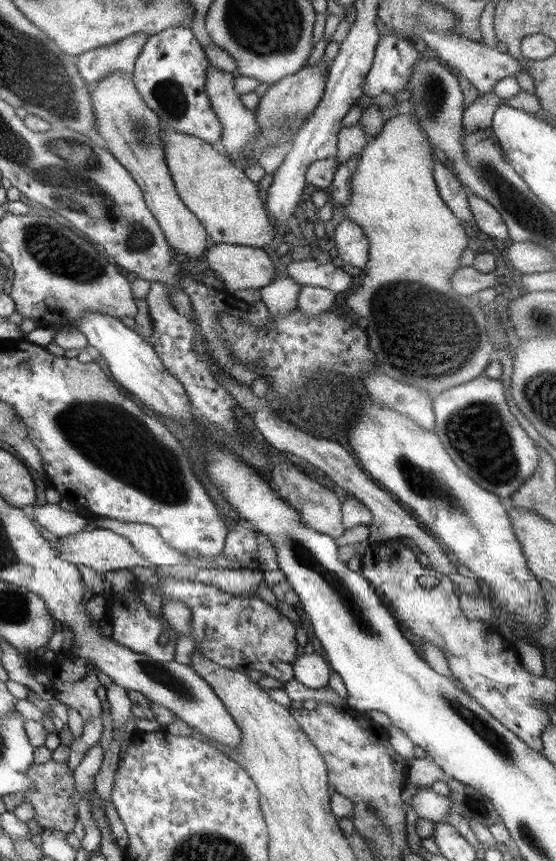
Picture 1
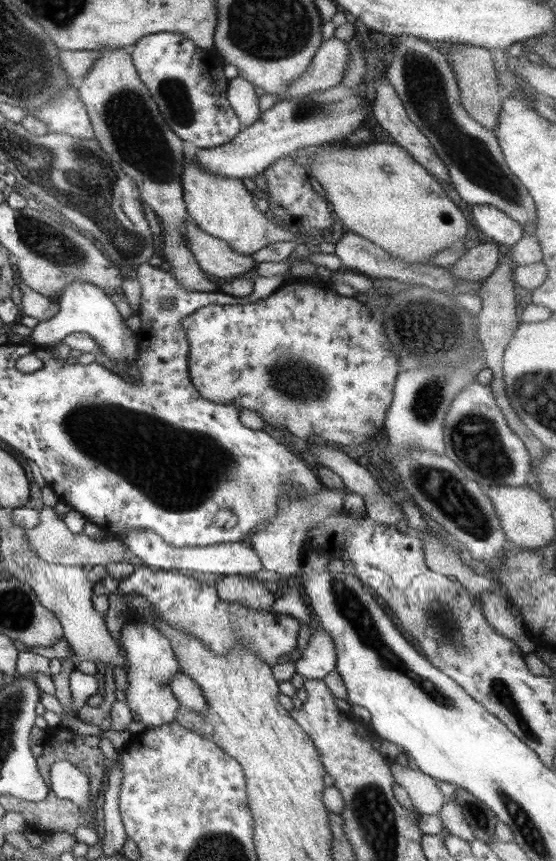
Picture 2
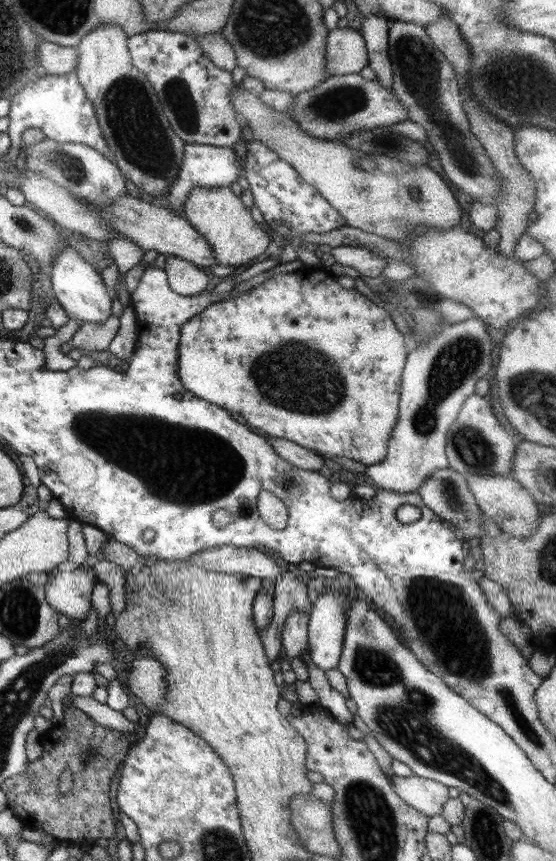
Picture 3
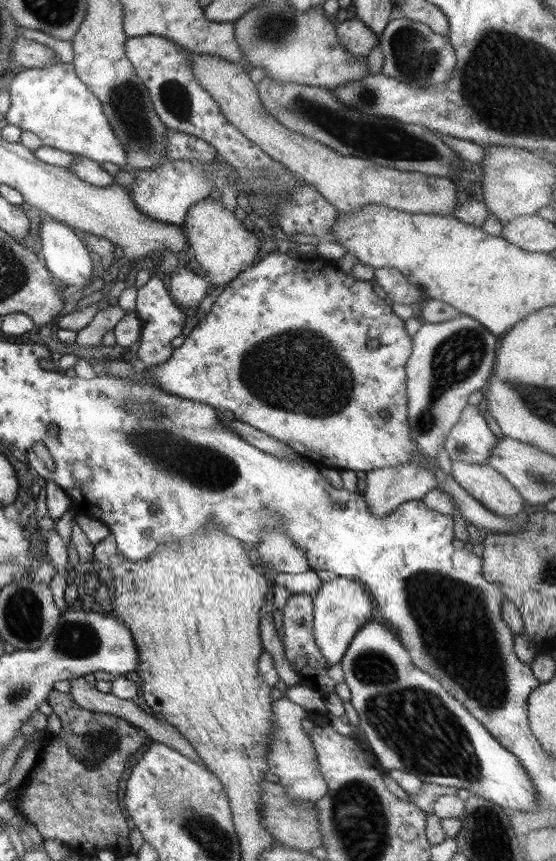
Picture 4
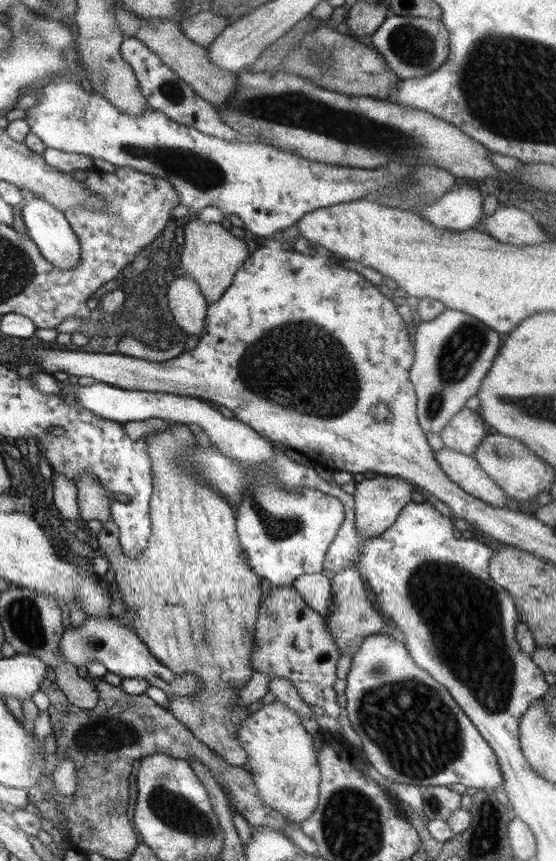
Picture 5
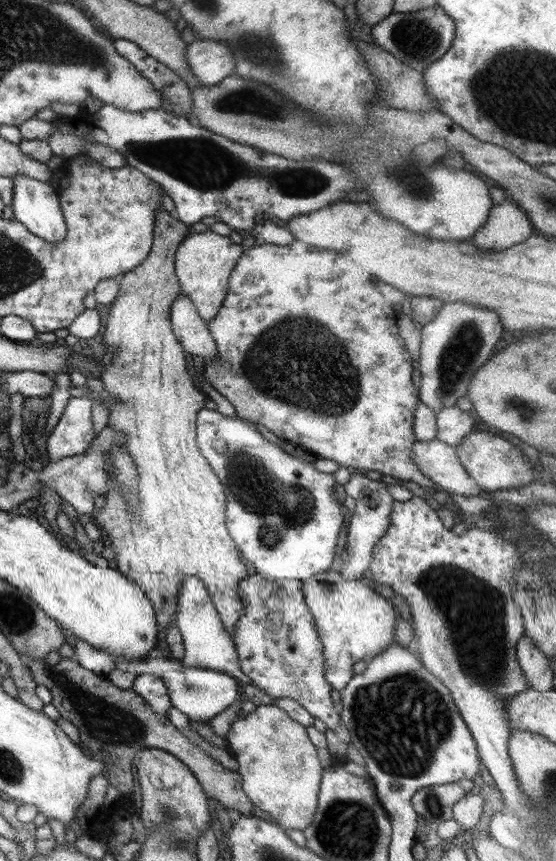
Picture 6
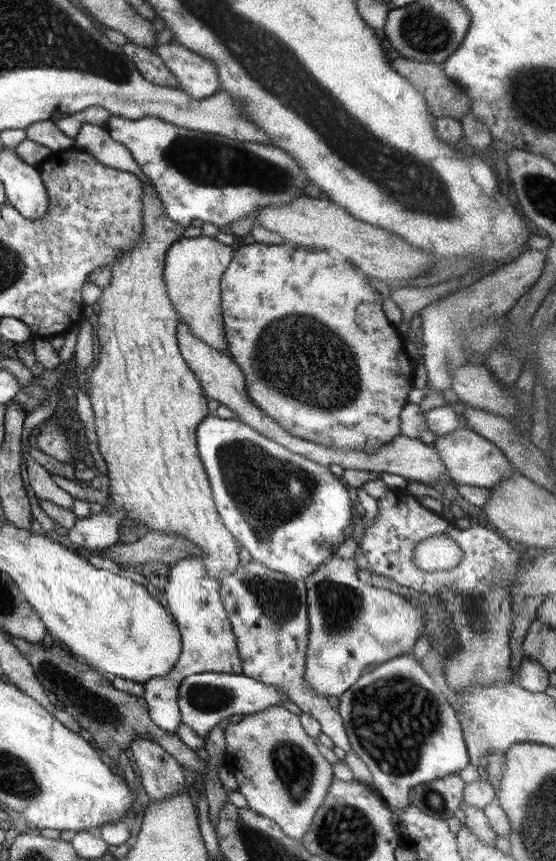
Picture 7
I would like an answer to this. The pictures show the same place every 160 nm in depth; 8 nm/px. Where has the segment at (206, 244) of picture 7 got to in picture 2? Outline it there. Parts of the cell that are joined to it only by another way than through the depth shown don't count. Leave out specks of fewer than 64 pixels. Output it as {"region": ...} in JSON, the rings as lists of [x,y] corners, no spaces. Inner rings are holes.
{"region":[[[184,159],[180,176],[182,199],[189,220],[199,230],[223,240],[229,248],[239,254],[251,255],[274,242],[291,242],[301,239],[307,231],[296,235],[277,224],[273,219],[268,220],[255,206],[258,196],[245,189],[241,179],[222,177],[204,171],[197,163]]]}

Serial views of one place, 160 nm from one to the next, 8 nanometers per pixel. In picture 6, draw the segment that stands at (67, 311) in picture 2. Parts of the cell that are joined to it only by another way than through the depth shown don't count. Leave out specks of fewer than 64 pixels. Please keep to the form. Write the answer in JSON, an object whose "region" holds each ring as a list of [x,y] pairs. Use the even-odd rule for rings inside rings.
{"region":[[[16,174],[12,180],[12,212],[14,218],[25,227],[33,236],[45,240],[47,244],[57,244],[66,238],[66,222],[62,215],[58,195],[53,186],[47,182],[39,182],[27,178],[22,174]]]}

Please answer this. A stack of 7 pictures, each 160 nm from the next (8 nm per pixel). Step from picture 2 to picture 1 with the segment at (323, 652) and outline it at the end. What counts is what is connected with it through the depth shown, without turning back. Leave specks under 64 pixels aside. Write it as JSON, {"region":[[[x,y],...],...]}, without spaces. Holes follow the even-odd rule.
{"region":[[[315,653],[299,655],[291,666],[293,679],[311,689],[323,688],[329,680],[330,666],[328,662]]]}

